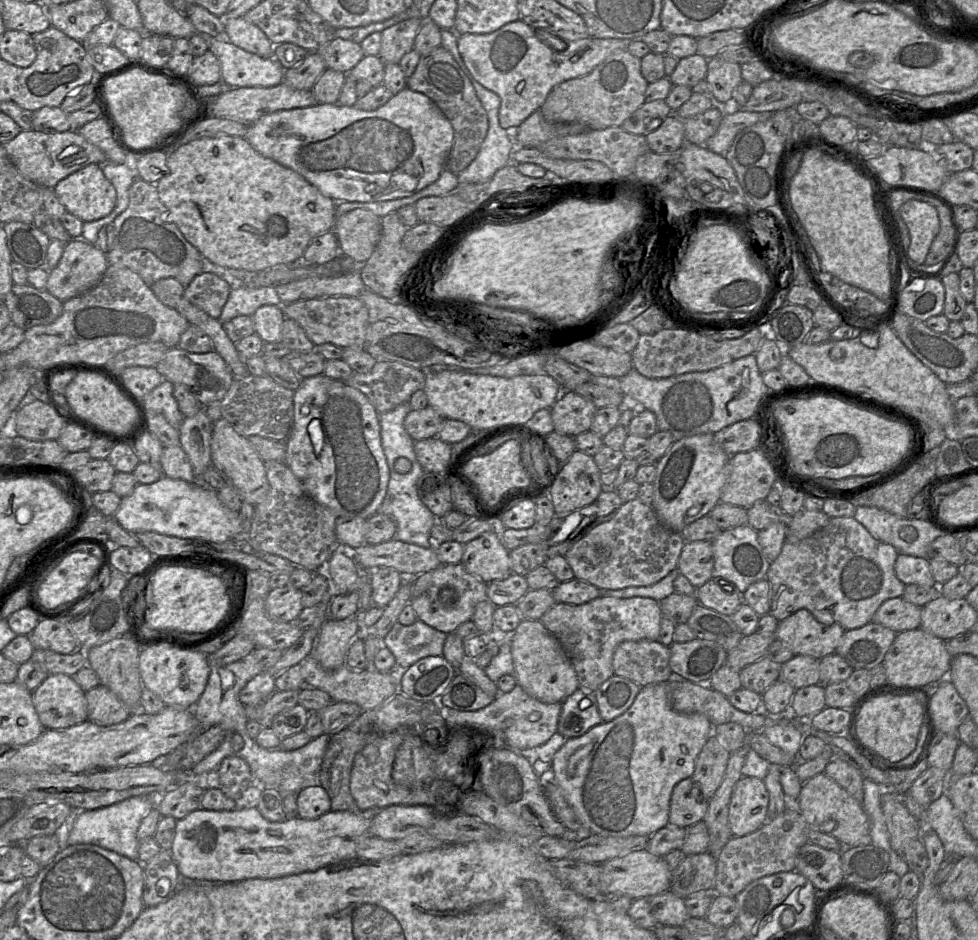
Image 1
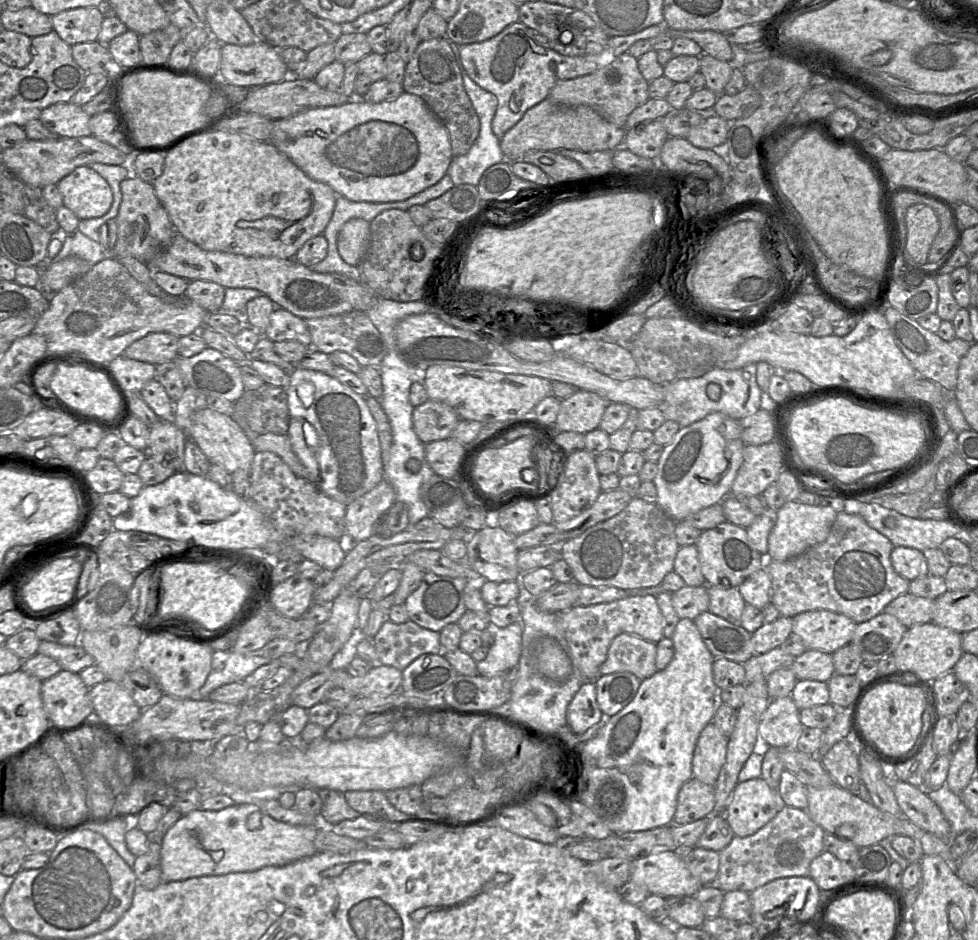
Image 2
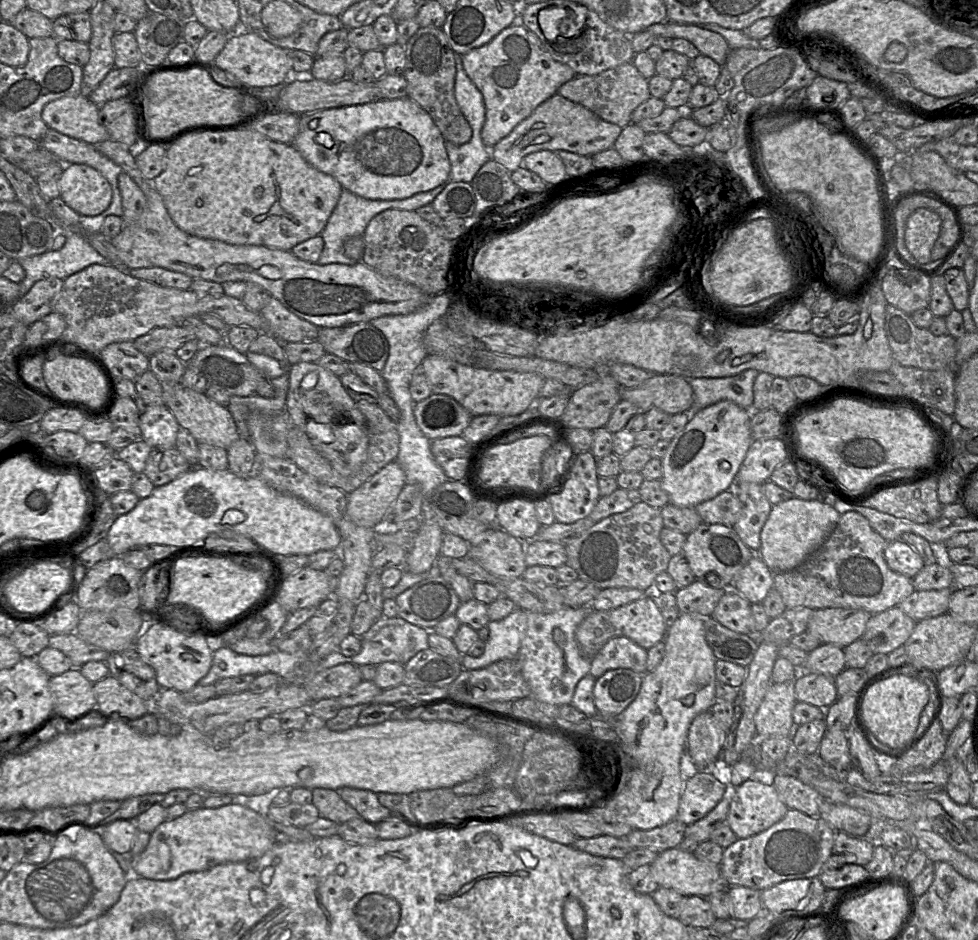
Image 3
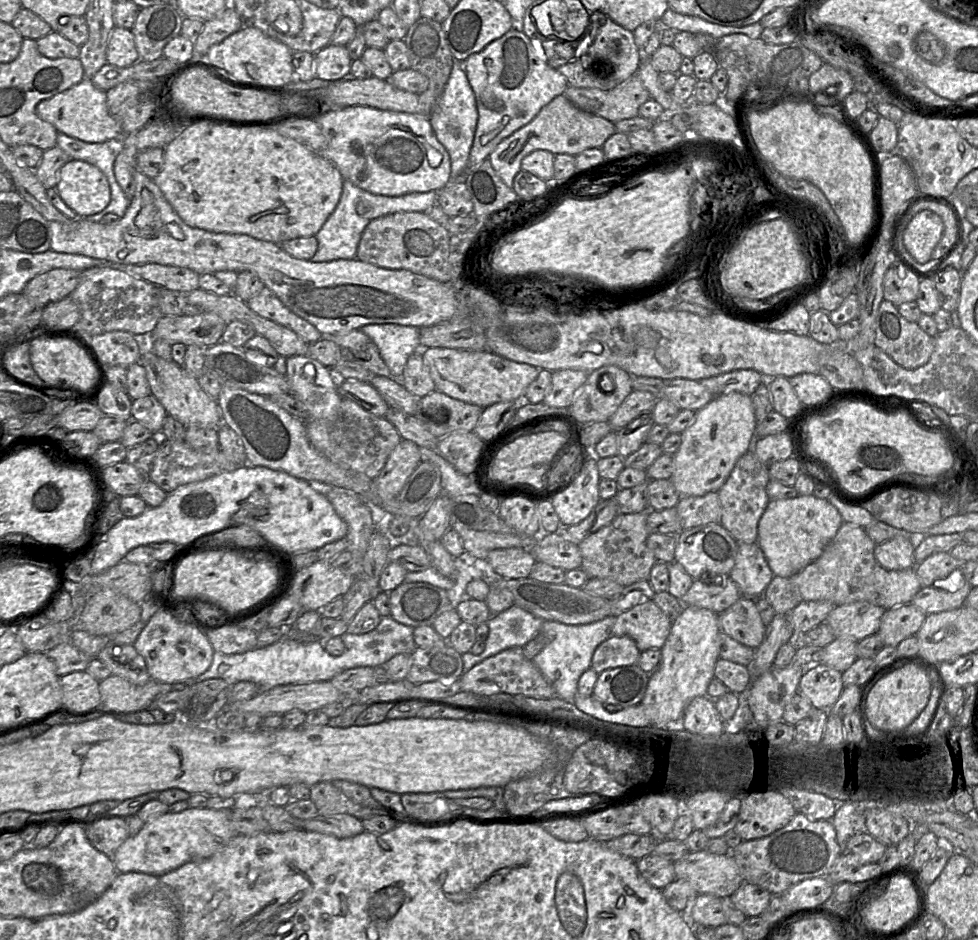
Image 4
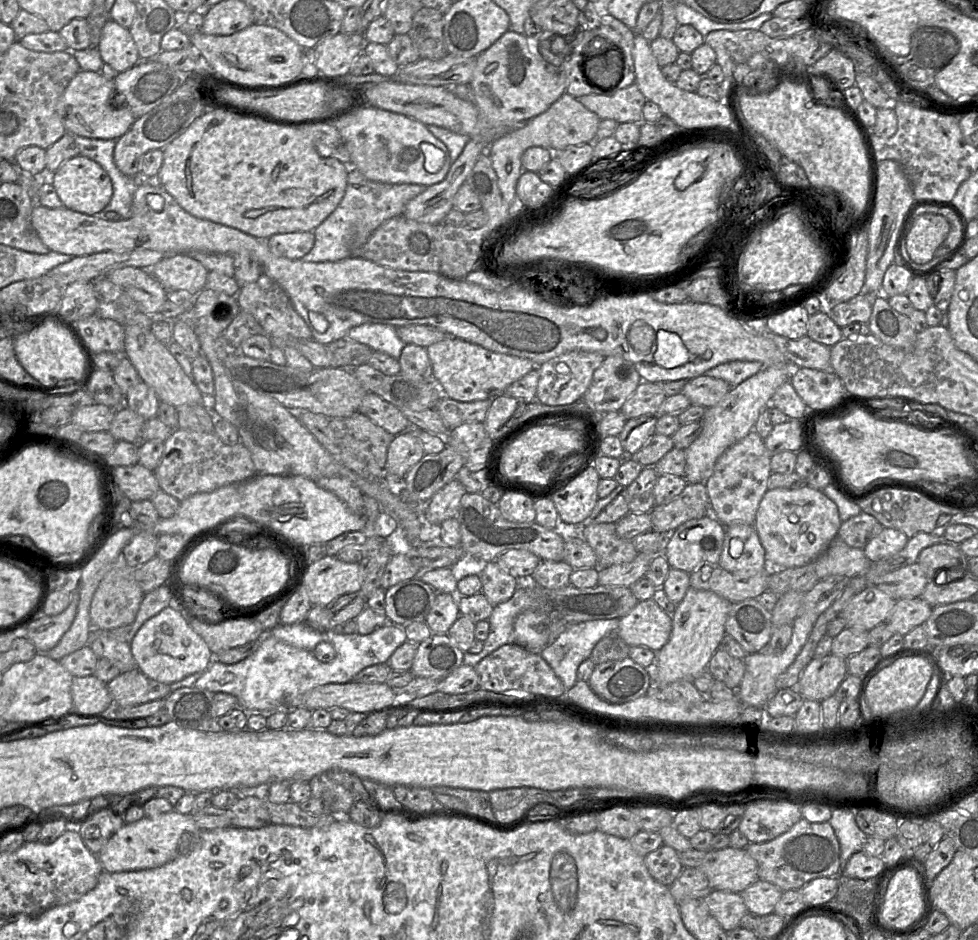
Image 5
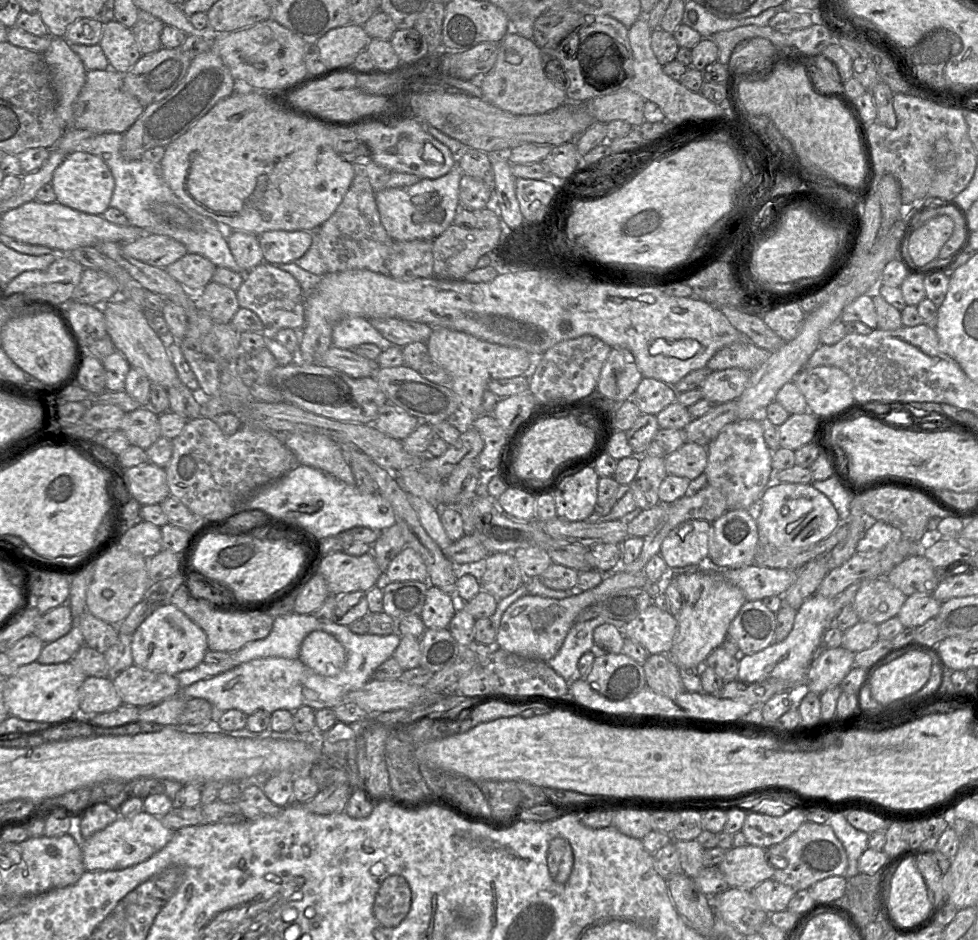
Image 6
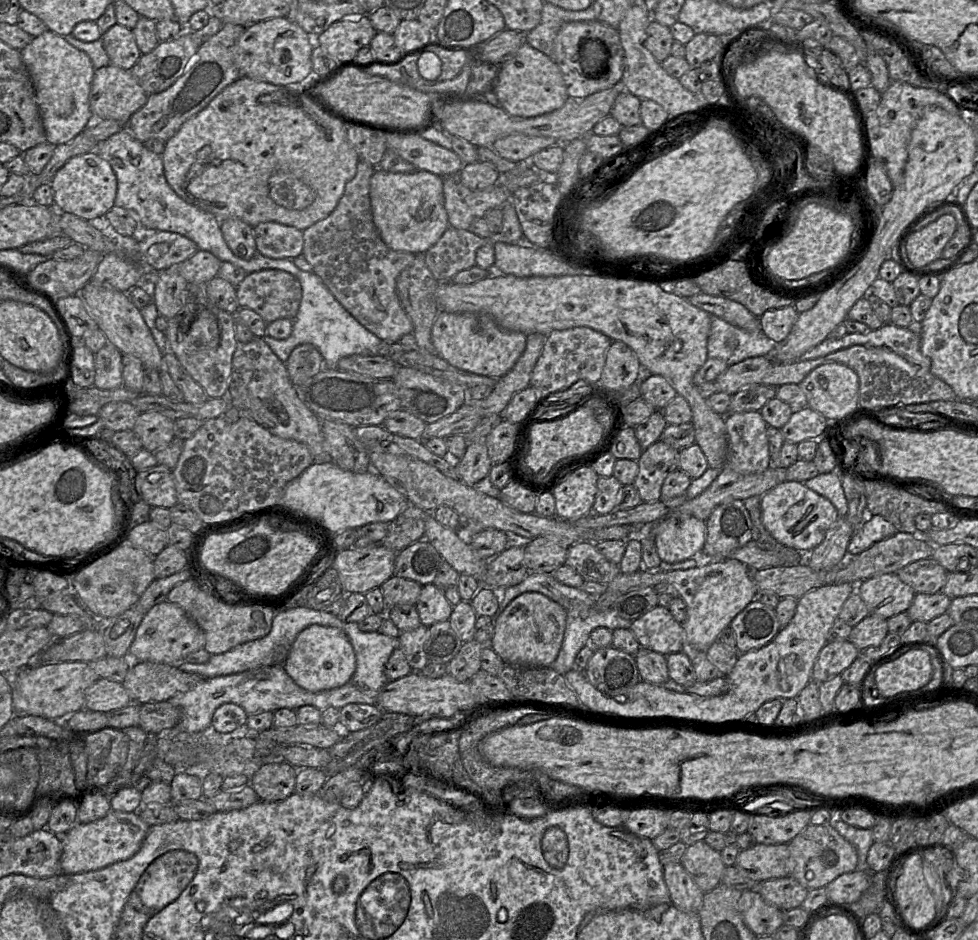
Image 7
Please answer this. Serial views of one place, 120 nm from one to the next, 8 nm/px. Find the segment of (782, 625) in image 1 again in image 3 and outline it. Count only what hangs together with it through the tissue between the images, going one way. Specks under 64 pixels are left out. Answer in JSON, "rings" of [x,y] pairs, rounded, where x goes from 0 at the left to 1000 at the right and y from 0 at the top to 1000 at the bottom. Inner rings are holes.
{"rings":[[[865,647],[831,648],[824,671],[835,678],[840,685],[853,685],[865,688],[869,684],[881,679],[885,664],[892,653],[883,649]]]}

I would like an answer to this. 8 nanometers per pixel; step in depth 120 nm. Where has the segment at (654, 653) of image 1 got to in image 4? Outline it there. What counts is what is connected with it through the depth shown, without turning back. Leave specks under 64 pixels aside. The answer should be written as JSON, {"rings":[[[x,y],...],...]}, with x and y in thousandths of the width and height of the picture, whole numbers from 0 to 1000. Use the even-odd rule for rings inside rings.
{"rings":[[[625,676],[608,690],[604,710],[613,717],[621,712],[649,707],[653,698],[654,693],[646,679]]]}

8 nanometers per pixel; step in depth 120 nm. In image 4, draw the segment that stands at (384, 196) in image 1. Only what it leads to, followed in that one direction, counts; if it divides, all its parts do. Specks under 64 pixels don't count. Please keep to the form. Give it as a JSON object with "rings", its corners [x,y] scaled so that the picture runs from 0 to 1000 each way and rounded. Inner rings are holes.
{"rings":[[[358,113],[353,115],[330,116],[329,118],[321,121],[317,128],[321,128],[325,131],[334,149],[334,156],[330,162],[328,162],[328,164],[343,176],[352,191],[357,191],[362,197],[378,205],[393,209],[411,209],[422,204],[450,203],[461,191],[460,166],[455,156],[448,150],[440,132],[440,128],[435,122],[389,117],[377,113]]]}

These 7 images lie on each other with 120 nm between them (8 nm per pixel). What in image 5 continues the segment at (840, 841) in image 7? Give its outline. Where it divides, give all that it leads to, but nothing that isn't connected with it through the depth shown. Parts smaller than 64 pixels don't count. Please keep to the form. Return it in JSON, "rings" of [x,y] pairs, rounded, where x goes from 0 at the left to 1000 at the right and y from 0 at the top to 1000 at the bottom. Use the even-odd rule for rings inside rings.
{"rings":[[[818,871],[807,884],[781,897],[767,897],[762,902],[775,919],[775,934],[797,944],[801,949],[817,947],[831,935],[855,933],[860,928],[859,898],[848,874],[829,876]]]}

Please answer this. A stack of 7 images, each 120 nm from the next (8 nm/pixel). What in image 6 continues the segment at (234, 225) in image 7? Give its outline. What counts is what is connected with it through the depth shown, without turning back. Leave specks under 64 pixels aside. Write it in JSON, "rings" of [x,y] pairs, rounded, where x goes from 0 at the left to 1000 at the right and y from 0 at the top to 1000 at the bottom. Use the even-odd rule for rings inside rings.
{"rings":[[[234,246],[231,253],[238,273],[249,290],[270,278],[264,251],[251,246]]]}

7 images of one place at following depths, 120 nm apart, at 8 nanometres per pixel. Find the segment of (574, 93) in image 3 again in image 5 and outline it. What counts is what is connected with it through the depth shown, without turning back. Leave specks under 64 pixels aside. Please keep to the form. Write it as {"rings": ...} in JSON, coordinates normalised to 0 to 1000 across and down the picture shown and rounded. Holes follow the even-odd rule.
{"rings":[[[648,88],[626,101],[602,100],[590,104],[613,128],[626,127],[632,131],[655,131],[656,115],[662,107]]]}

